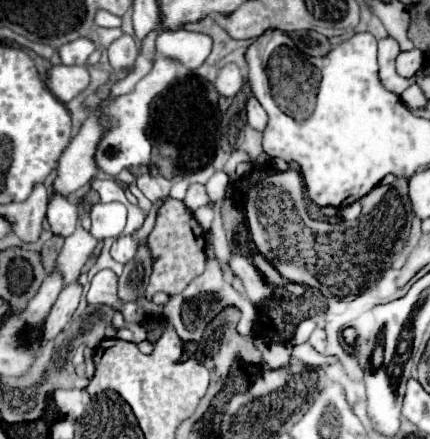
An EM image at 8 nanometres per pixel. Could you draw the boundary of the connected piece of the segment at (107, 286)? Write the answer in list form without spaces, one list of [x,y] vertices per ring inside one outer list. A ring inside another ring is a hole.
[[[108,269],[98,271],[92,277],[86,301],[88,303],[108,303],[108,305],[118,309],[120,307],[120,299],[116,295],[116,279],[118,277],[112,271],[108,271]]]

